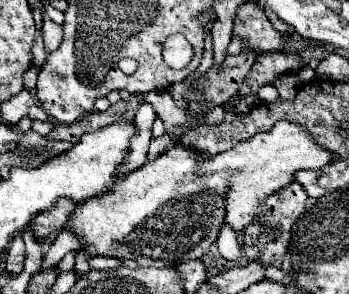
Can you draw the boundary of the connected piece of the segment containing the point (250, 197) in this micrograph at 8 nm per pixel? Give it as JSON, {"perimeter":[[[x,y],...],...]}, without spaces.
{"perimeter":[[[279,121],[267,133],[257,133],[255,137],[241,141],[233,149],[215,157],[205,157],[201,161],[201,167],[197,169],[197,175],[207,175],[215,171],[239,171],[229,177],[229,191],[225,195],[225,223],[239,233],[253,221],[257,201],[279,191],[281,187],[287,187],[293,181],[295,171],[319,169],[333,161],[333,153],[321,149],[301,125]]]}

